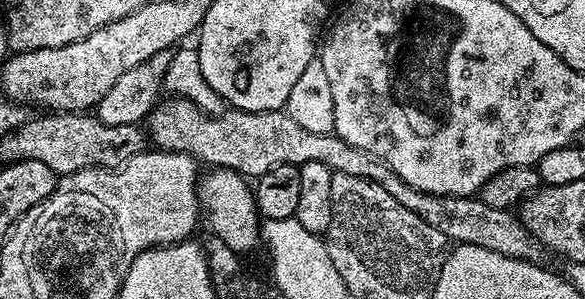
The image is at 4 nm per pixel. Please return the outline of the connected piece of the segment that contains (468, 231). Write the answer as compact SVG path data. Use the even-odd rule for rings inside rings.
M174 95L168 100L171 101L159 100L144 121L149 140L153 144L155 141L159 150L189 153L195 159L206 160L207 166L231 169L247 179L256 179L264 175L264 171L272 171L272 167L281 165L324 163L324 167L333 169L335 173L356 175L384 187L384 191L388 191L396 203L404 203L404 207L408 207L408 211L416 211L424 223L432 223L436 231L446 236L447 242L484 247L505 257L530 261L533 265L543 264L544 250L541 243L527 232L510 209L488 207L488 203L474 195L445 197L410 187L379 157L373 157L368 151L360 151L360 147L352 147L352 143L344 143L344 139L334 133L316 135L316 131L298 126L285 111L227 108L218 116L210 116L186 97Z

